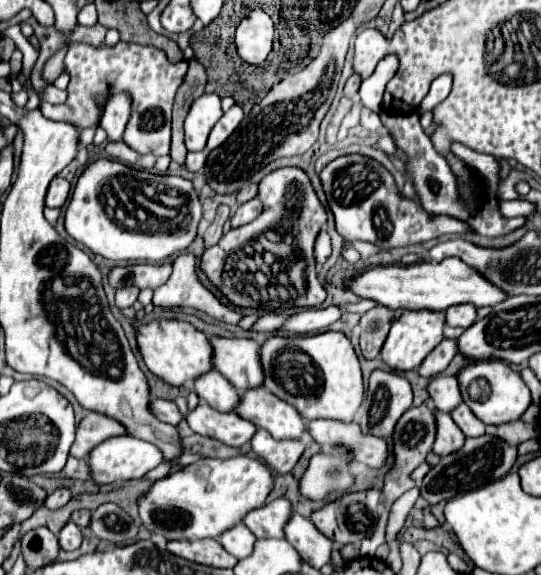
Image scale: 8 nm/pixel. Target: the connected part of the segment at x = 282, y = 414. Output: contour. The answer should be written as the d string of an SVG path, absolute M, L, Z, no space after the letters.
M264 386L242 392L234 412L254 426L268 430L276 440L298 440L306 434L302 416L288 402L274 398Z

